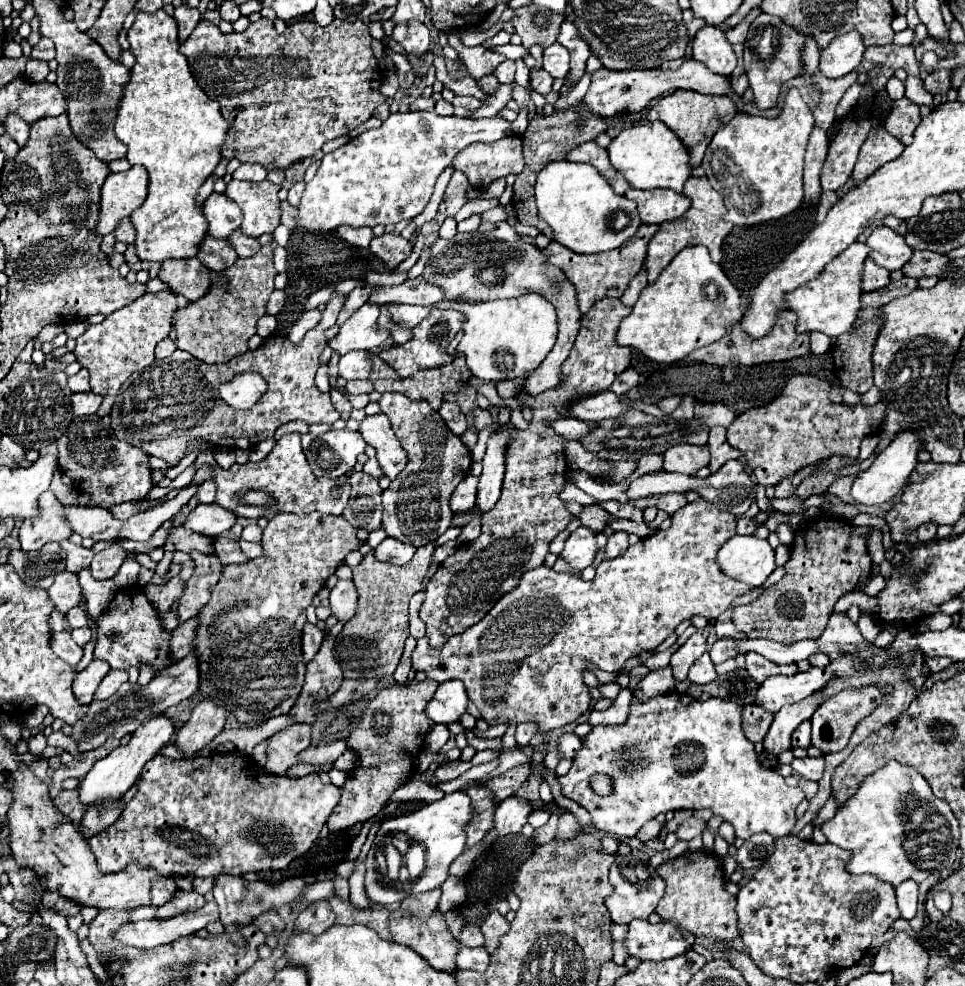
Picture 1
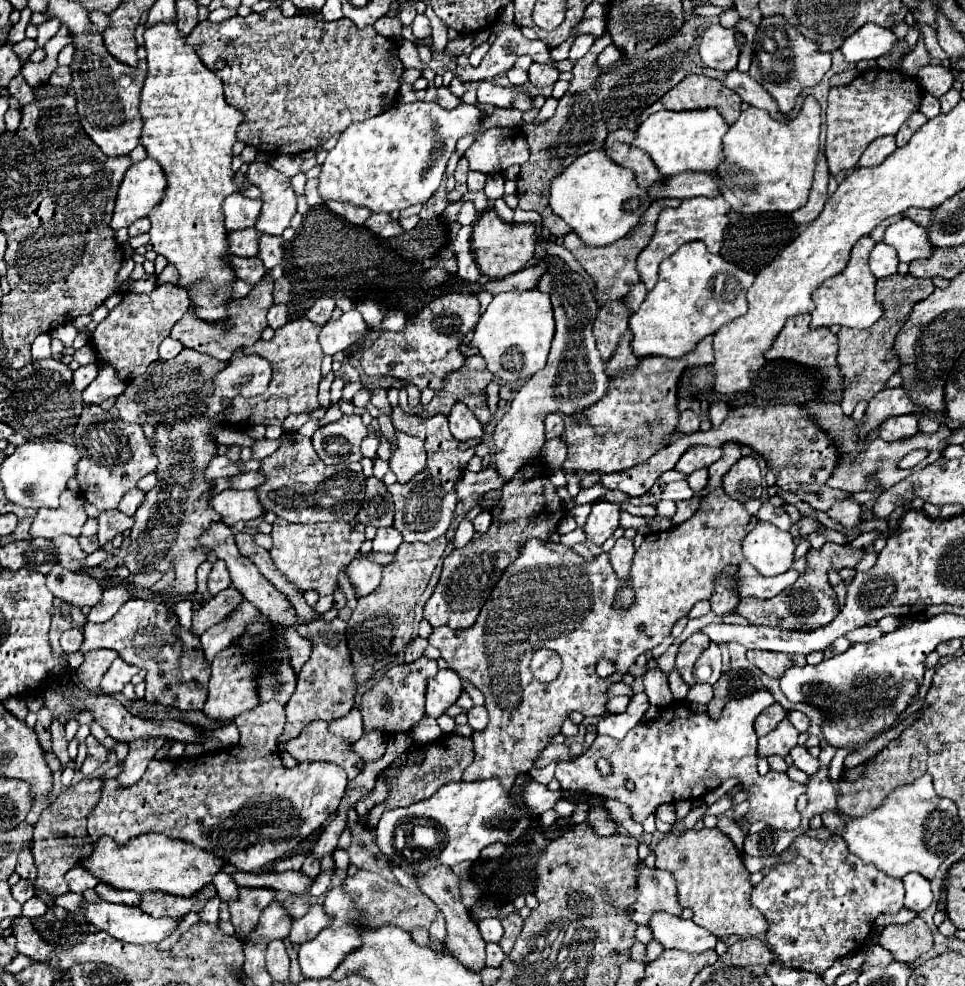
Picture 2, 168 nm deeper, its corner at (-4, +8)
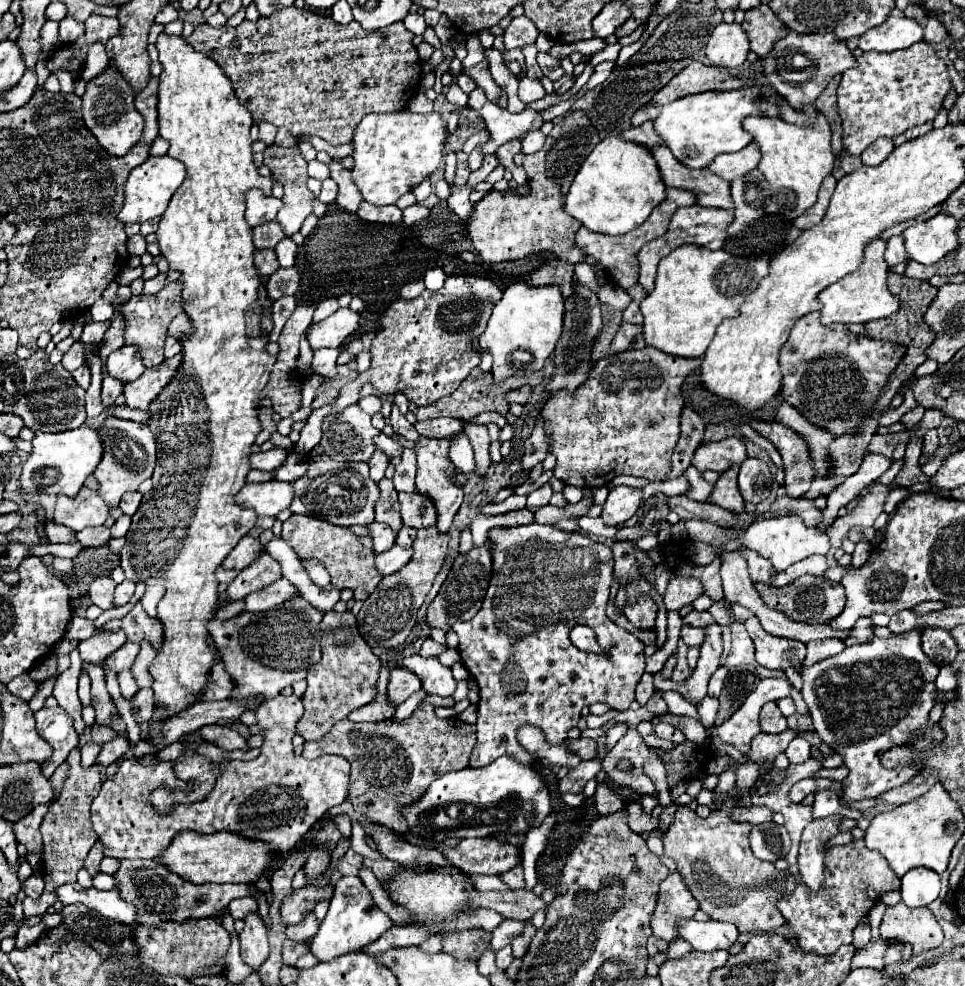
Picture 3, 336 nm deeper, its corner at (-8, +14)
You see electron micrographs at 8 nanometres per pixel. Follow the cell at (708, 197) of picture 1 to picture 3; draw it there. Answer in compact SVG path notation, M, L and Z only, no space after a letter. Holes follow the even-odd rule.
M700 204L688 206L688 208L678 208L670 220L670 228L664 236L660 236L658 240L648 242L646 246L642 246L642 250L638 252L638 262L640 262L640 284L652 292L654 290L654 280L656 280L656 266L658 262L668 256L672 250L676 250L678 246L684 244L696 244L696 246L706 246L710 250L720 250L724 246L726 240L726 228L732 224L734 220L734 210L724 210L724 208L704 208Z

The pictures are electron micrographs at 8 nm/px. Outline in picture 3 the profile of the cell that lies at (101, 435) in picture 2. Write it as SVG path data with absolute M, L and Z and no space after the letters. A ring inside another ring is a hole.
M106 418L102 426L98 428L98 434L102 438L102 462L94 470L94 478L98 480L98 496L108 506L118 506L120 498L126 492L138 490L140 482L152 476L152 470L156 466L156 440L146 424L138 424L132 420L120 420L120 418Z

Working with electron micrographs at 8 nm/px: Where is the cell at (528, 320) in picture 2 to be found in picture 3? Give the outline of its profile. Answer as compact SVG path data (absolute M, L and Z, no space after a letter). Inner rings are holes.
M524 282L508 286L502 300L494 306L488 326L478 340L480 348L488 350L494 358L494 380L502 382L508 376L528 376L542 370L562 334L562 314L564 298L558 286L528 286Z

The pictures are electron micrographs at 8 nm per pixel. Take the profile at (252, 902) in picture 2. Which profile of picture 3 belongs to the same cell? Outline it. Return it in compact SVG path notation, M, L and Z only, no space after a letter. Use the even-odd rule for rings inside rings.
M248 914L244 918L244 930L240 932L240 952L242 960L252 966L254 970L260 968L260 964L268 958L268 938L266 938L266 926L260 914Z

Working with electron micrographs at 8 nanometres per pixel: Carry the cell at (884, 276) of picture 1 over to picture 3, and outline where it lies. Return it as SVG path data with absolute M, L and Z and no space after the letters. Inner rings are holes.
M892 236L892 238L886 242L886 254L884 254L884 258L886 258L886 264L888 264L890 268L894 268L896 264L908 260L906 250L904 250L904 240L902 240L900 236Z

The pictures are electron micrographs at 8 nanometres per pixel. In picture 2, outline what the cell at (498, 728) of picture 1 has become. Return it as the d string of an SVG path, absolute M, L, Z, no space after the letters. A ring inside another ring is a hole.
M474 706L468 710L468 724L474 730L484 730L488 724L488 712L484 706Z

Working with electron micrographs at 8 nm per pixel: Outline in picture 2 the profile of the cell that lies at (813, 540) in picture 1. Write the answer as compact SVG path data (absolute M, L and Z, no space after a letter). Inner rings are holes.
M824 544L820 550L810 550L808 552L808 570L796 580L794 586L790 586L786 592L780 592L778 596L770 600L760 600L760 598L742 598L738 604L738 614L748 618L750 624L764 624L764 626L776 626L776 628L786 628L786 630L816 630L834 620L834 616L840 612L838 598L834 596L834 588L828 582L828 570L836 568L854 568L864 550L852 550L850 544L838 546L838 544Z

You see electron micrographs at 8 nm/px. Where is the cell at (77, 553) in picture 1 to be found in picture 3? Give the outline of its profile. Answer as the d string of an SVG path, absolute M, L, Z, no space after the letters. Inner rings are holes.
M54 522L46 524L46 536L50 542L64 542L64 544L76 542L76 532L72 532L70 528L64 528L60 524L54 524Z

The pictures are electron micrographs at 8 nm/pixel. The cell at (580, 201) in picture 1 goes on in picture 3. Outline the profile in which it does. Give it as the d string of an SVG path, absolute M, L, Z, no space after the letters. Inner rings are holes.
M608 136L582 162L566 194L564 210L592 232L622 236L638 228L650 212L666 198L666 186L660 178L652 154L636 142L624 142L620 136Z

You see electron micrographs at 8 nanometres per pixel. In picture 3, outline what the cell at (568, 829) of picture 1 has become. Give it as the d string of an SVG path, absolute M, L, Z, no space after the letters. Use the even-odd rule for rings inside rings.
M628 802L624 806L624 810L628 814L628 826L630 826L630 830L634 830L638 834L644 834L644 832L650 832L650 830L658 828L658 818L652 818L650 814L644 814L642 808L636 802Z

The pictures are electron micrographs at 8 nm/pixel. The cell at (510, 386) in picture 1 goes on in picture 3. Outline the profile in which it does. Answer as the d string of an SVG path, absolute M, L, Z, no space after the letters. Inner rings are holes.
M522 386L522 388L516 388L516 390L510 390L506 394L506 402L518 402L518 404L526 404L528 398L530 398L530 392L532 388L530 386Z

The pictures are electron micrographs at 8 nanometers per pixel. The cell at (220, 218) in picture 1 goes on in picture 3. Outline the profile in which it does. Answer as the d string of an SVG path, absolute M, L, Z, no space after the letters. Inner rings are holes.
M248 190L244 204L246 204L246 212L244 212L246 222L250 226L258 226L276 218L276 212L280 210L282 200L274 196L264 196L262 190Z

